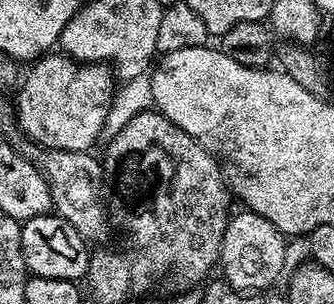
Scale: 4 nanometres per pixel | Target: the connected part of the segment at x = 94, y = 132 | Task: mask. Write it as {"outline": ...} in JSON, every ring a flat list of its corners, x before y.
{"outline":[[43,55,25,70,17,90,16,100,16,125,23,129,25,136,34,144,44,149,63,149,69,153,84,153,93,150,98,137,103,136,102,128,106,122,106,116,110,110,110,104,114,101,116,92,116,77,111,66,106,63,85,64,75,61,67,55]]}

